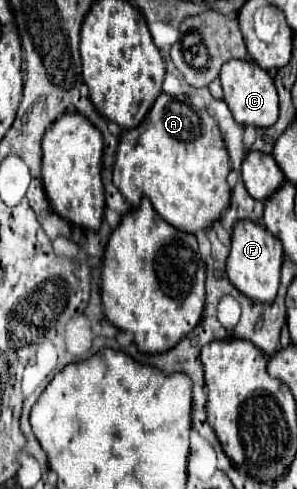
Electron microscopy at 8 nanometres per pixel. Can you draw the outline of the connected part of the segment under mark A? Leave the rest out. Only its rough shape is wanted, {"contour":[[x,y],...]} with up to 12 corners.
{"contour":[[161,93],[125,129],[113,183],[175,229],[229,207],[217,121]]}

